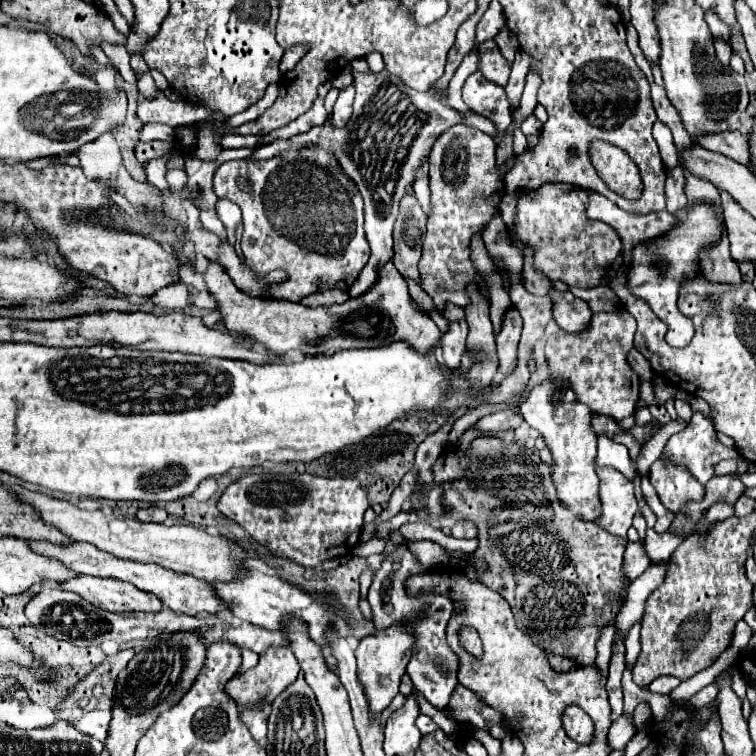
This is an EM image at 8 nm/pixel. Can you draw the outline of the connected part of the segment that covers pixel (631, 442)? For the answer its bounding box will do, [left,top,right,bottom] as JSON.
[612,432,641,473]

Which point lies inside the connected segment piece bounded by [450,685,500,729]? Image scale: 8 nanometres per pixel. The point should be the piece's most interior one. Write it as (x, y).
(465, 706)

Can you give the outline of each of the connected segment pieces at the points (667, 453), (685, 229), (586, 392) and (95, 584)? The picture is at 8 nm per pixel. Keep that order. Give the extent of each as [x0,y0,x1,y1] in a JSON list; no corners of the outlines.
[[662,413,738,485],[628,203,722,347],[546,309,638,419],[52,575,164,613]]

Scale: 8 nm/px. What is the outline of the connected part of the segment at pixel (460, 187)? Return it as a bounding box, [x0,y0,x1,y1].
[418,125,514,313]

